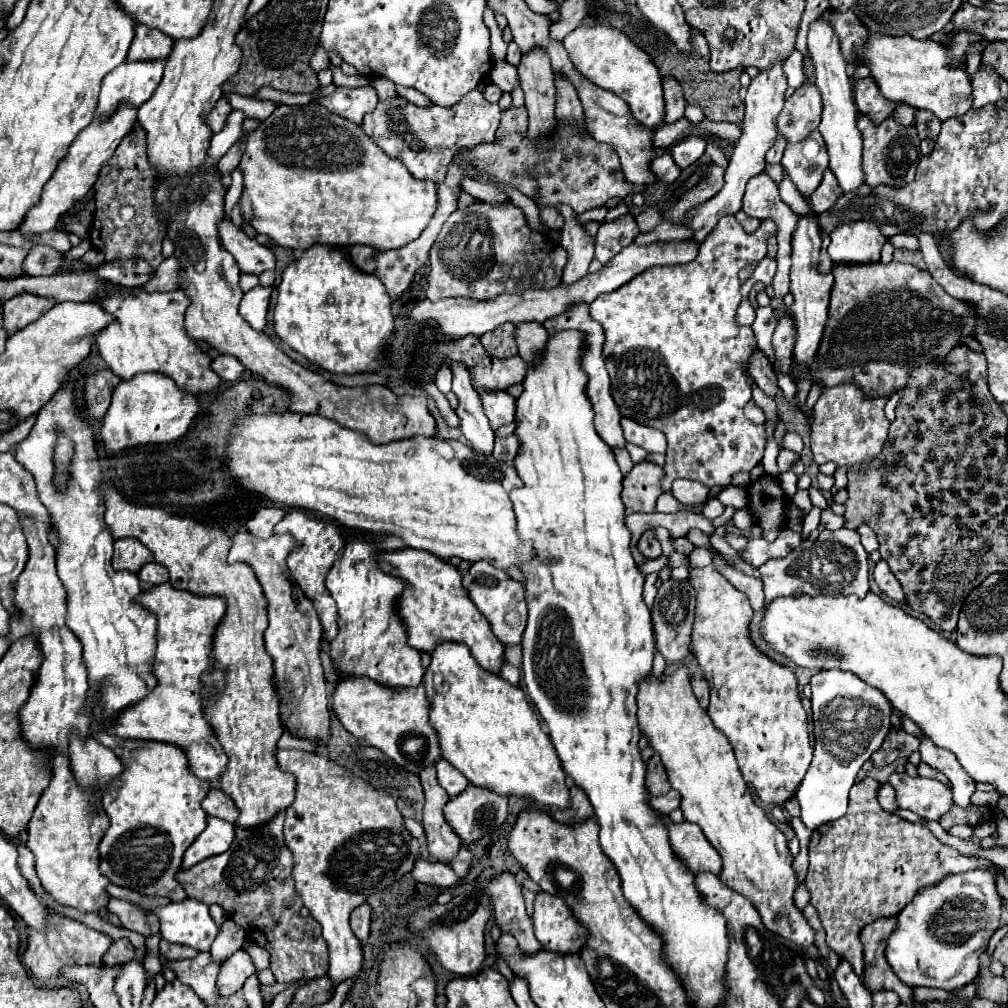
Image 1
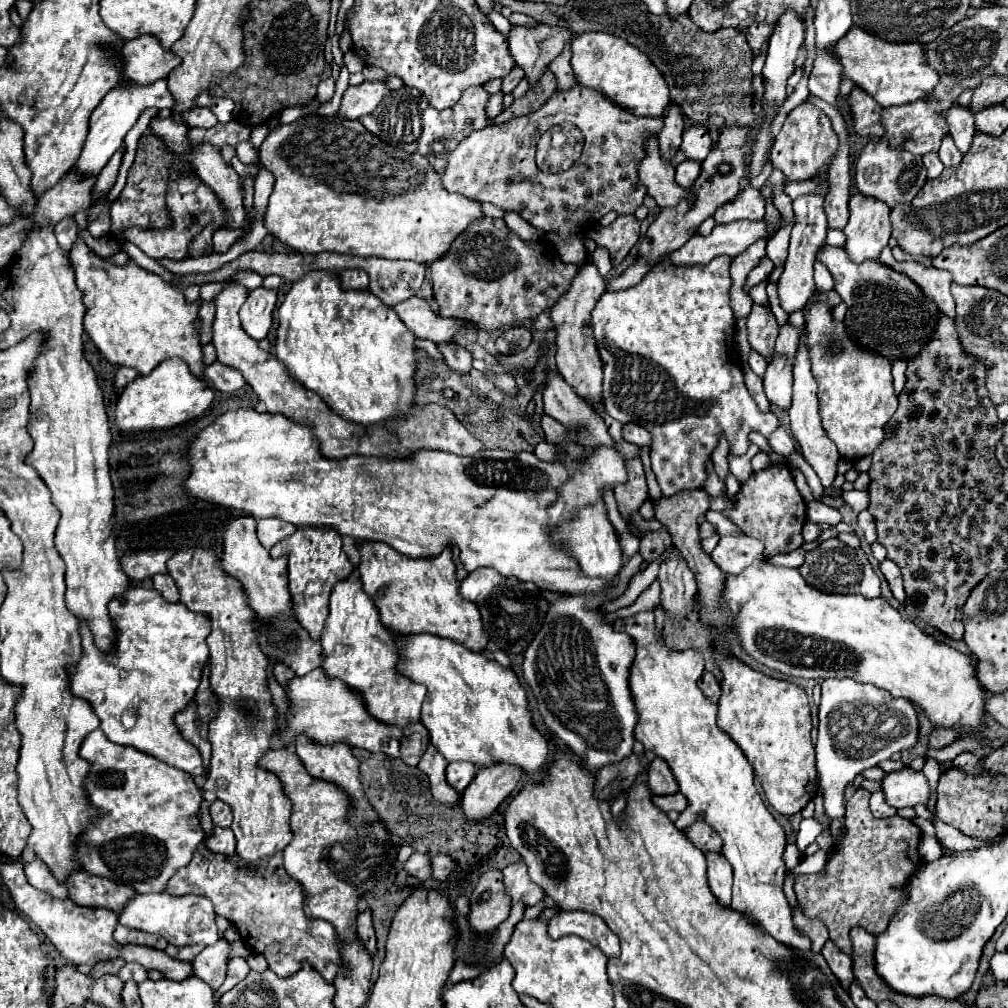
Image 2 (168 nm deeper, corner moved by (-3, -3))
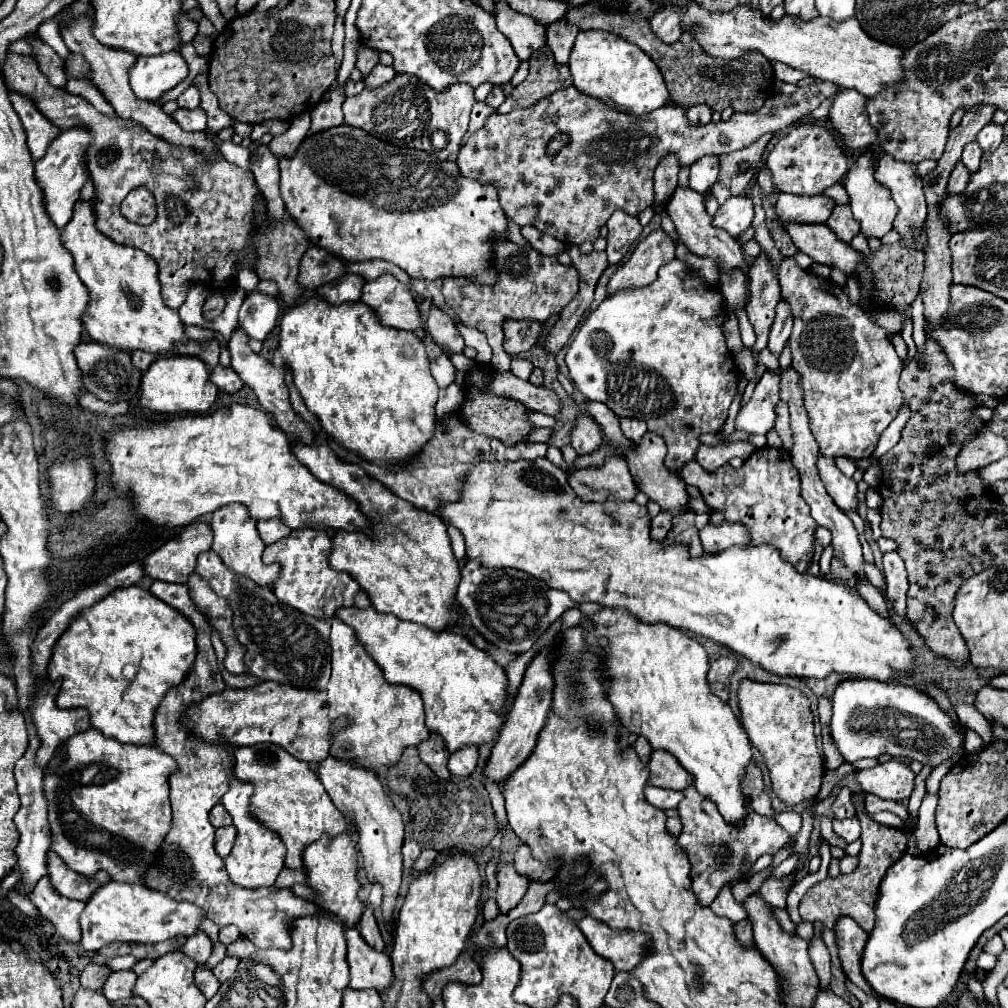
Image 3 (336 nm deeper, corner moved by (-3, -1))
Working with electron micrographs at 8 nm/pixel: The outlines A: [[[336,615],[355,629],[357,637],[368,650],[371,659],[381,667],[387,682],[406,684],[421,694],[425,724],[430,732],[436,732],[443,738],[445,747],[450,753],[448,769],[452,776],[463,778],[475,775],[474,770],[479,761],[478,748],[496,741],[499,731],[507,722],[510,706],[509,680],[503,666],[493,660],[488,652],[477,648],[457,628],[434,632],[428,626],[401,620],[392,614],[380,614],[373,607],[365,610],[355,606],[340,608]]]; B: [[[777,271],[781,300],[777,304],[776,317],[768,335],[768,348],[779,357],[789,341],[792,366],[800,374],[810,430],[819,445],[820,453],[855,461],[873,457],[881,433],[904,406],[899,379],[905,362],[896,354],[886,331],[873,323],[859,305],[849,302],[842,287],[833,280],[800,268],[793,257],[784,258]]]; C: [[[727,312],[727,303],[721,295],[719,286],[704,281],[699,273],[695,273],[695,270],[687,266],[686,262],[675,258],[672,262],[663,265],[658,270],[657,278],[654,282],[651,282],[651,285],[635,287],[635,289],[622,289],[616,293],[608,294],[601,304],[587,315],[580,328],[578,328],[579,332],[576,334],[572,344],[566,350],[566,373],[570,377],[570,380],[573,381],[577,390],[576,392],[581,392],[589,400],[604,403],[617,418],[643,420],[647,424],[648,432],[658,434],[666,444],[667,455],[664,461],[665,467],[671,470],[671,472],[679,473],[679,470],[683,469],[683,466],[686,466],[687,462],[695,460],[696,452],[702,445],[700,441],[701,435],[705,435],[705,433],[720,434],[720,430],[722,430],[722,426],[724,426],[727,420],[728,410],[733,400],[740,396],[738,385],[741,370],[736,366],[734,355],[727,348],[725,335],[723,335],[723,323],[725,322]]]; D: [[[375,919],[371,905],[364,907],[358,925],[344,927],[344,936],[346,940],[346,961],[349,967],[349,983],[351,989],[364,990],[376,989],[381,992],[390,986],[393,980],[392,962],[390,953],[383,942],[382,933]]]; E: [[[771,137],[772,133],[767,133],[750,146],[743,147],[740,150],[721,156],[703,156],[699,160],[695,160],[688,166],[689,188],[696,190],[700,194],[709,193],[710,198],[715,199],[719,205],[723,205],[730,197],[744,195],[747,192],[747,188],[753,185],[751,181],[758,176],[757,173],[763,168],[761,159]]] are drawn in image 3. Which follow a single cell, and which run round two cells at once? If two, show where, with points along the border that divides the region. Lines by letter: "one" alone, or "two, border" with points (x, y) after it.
A: two, border (477, 749), (473, 745), (465, 745), (450, 754)
B: two, border (781, 300), (783, 299), (787, 302), (791, 313), (791, 332), (788, 340)
C: one
D: two, border (358, 925), (357, 929), (360, 936), (369, 945), (379, 951), (386, 950)
E: two, border (718, 156), (717, 177), (707, 189), (708, 192)

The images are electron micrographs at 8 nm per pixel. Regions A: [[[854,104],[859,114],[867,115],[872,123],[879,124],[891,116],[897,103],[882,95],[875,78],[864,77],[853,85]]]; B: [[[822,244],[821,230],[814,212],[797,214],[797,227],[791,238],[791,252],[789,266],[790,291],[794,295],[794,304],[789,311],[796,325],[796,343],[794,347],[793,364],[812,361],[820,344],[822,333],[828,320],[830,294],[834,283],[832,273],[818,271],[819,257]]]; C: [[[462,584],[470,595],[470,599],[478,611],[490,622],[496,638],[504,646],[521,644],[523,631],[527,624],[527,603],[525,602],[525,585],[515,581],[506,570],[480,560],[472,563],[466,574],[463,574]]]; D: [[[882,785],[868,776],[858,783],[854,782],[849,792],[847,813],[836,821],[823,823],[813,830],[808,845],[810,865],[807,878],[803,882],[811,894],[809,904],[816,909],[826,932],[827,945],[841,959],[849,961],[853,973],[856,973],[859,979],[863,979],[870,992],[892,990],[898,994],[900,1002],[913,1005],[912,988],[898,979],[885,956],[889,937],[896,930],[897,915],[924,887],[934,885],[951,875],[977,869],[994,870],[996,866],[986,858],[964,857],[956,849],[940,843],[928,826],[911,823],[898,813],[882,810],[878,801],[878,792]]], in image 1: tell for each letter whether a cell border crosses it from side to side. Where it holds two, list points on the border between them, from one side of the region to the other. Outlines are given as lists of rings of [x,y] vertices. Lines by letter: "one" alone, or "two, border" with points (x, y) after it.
A: one
B: one
C: one
D: two, border (896, 916), (880, 916), (870, 922), (859, 933), (864, 961), (863, 978)

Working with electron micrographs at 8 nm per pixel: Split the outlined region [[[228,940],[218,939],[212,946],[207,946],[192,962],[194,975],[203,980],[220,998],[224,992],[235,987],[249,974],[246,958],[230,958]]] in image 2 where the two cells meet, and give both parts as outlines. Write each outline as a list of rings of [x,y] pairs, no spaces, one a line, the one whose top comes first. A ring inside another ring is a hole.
[[[218,939],[212,946],[204,948],[192,962],[194,975],[203,980],[203,983],[214,992],[225,981],[227,964],[230,960],[229,949],[228,940]]]
[[[230,958],[227,964],[225,981],[223,981],[223,984],[215,992],[215,998],[220,998],[224,992],[228,992],[230,988],[235,987],[249,974],[249,971],[250,968],[246,958]]]

